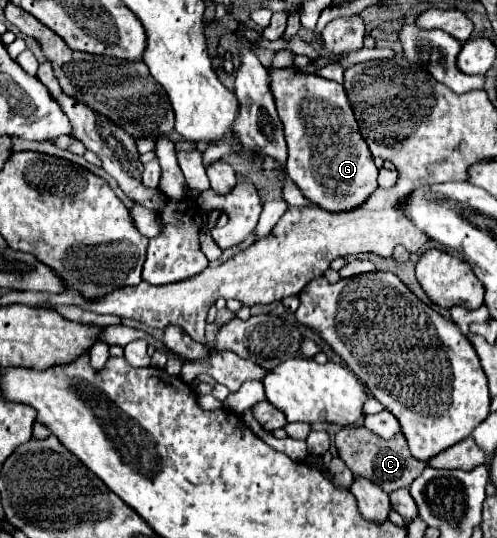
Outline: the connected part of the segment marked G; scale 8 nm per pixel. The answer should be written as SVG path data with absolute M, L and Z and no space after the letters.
M295 67L287 69L271 69L269 71L269 87L275 97L277 113L283 123L285 141L289 147L289 157L285 163L289 179L301 189L301 193L313 203L323 207L325 211L345 211L361 205L375 189L377 189L377 167L369 153L367 143L363 141L357 121L353 117L351 105L347 101L343 85L323 79L319 75L303 73Z

